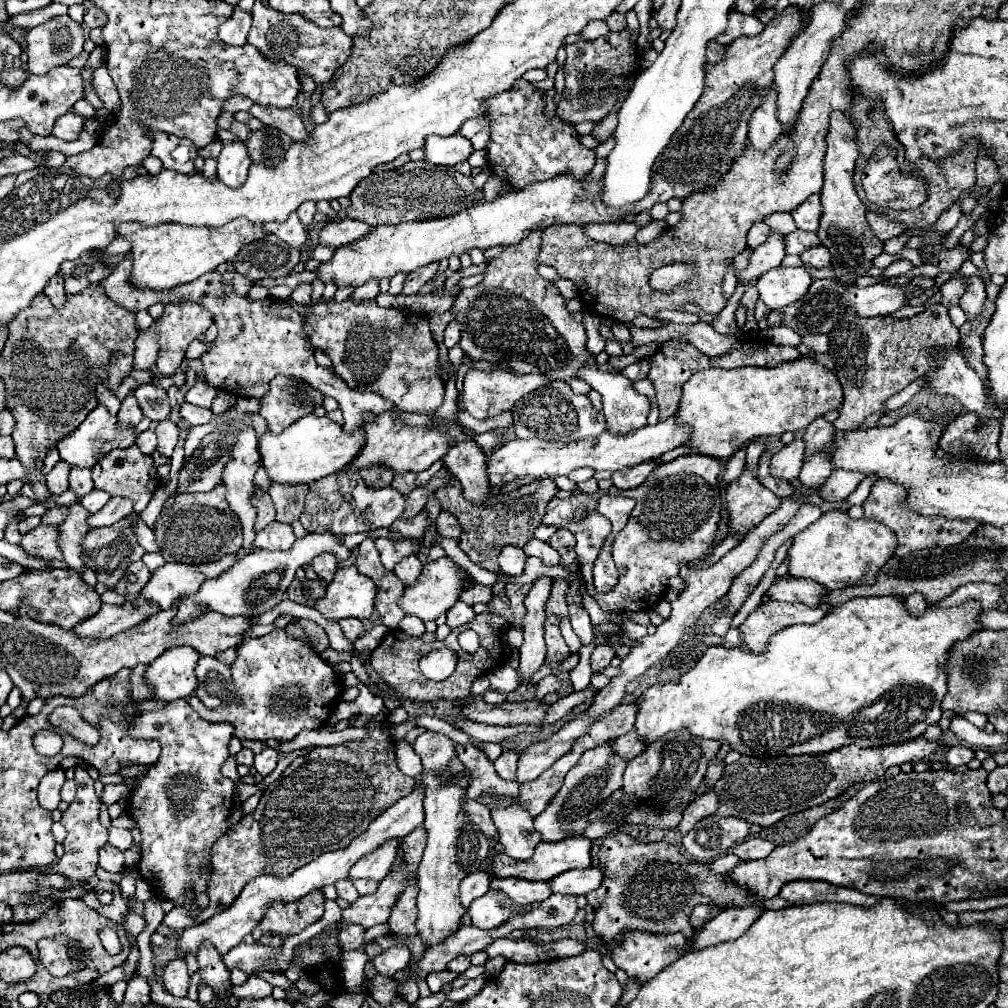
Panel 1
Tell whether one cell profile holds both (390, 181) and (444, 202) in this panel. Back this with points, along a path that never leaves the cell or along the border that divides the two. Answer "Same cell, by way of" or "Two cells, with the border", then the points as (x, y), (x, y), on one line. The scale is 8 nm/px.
Same cell, by way of (418, 185)

